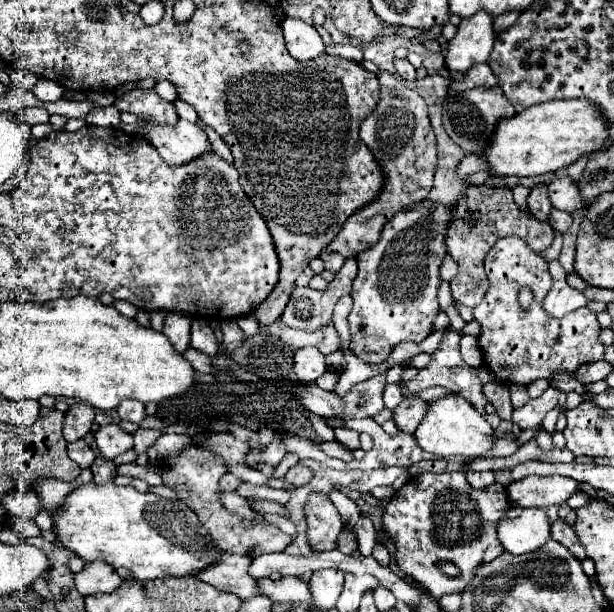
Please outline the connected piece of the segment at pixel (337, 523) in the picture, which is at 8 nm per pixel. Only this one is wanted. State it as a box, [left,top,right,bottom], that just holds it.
[307,493,343,551]

